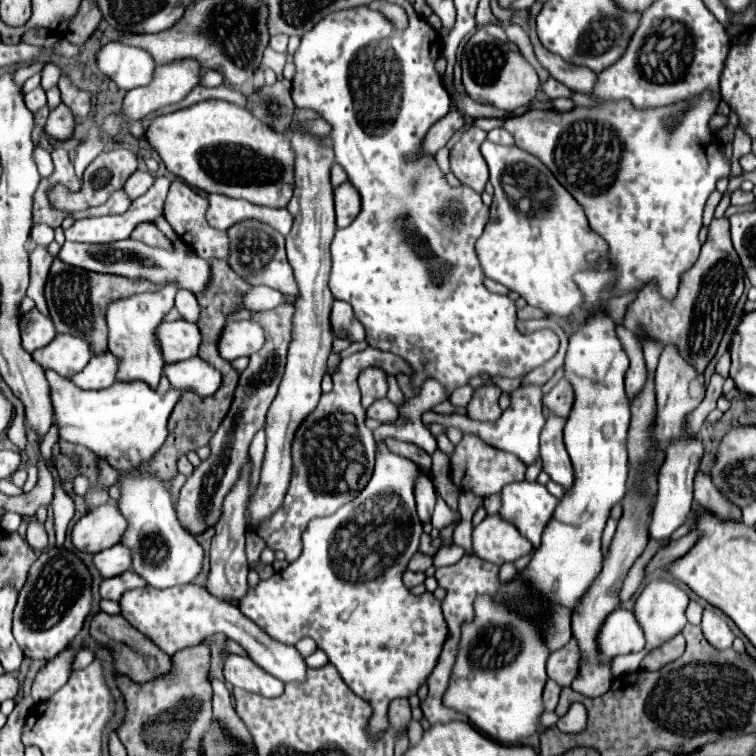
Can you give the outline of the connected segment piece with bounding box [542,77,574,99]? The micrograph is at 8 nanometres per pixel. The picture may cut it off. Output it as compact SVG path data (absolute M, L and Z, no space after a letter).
M552 77L542 85L542 89L544 89L544 93L550 95L552 99L556 99L556 97L572 97L572 95L574 95L574 91L572 91L570 87L562 85L560 81L556 81L556 79L552 79Z

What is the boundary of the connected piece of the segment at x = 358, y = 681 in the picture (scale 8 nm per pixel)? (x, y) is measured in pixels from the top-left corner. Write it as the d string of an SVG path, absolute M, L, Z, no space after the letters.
M378 441L378 445L380 445L380 453L378 453L378 457L376 457L376 469L374 469L374 475L372 475L370 483L364 487L364 491L362 491L354 501L350 501L348 505L344 505L342 509L338 509L334 515L330 515L330 517L320 517L320 519L316 519L316 521L310 521L308 529L306 529L304 535L302 535L302 541L304 541L302 555L300 555L294 563L290 563L284 571L276 573L272 579L260 581L254 589L248 589L248 595L246 595L244 599L240 599L240 611L242 611L246 617L250 617L256 625L260 625L260 629L264 629L270 637L274 637L274 639L278 639L278 641L290 641L290 645L296 643L296 641L302 639L302 637L314 637L316 645L328 655L330 663L338 669L338 673L342 675L344 683L346 683L354 693L358 693L360 697L364 697L364 699L372 705L374 713L372 713L372 717L370 717L370 721L368 721L368 735L374 737L374 739L390 727L390 721L388 721L388 703L390 703L392 699L396 699L396 697L410 697L410 695L418 693L420 685L426 683L426 679L428 679L428 675L432 673L432 669L434 669L434 665L436 665L436 659L438 659L438 655L440 655L440 651L442 651L442 645L444 645L444 641L446 641L446 635L448 635L448 627L444 625L444 617L442 617L442 611L440 611L440 601L438 601L432 593L428 593L428 591L416 597L416 595L412 595L412 593L404 587L404 583L402 583L402 573L406 571L406 565L408 565L410 557L418 551L418 543L420 543L420 535L422 535L422 523L420 523L420 519L418 519L418 515L416 515L414 493L412 493L414 479L420 475L420 471L418 471L418 467L416 467L414 463L410 463L408 459L390 453L390 451L386 449L384 441Z

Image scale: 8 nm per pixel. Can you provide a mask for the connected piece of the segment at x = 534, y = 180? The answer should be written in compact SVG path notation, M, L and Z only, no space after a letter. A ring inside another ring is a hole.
M490 141L482 143L482 155L490 167L490 183L496 189L494 203L490 206L490 221L488 221L482 237L476 243L476 253L478 253L478 261L480 261L484 275L502 283L510 291L518 293L522 299L526 299L528 305L538 307L548 315L558 315L558 317L572 315L572 311L578 309L584 301L584 295L580 293L578 285L574 283L574 275L584 269L612 271L614 265L608 259L608 245L604 243L604 239L600 239L590 229L582 205L556 181L556 177L552 177L552 173L548 171L548 167L544 163L536 161L536 157L532 157L530 153L524 153L516 145L504 147L504 145L496 145ZM538 187L552 187L552 193L554 193L552 207L550 207L550 211L544 211L542 215L526 217L520 211L518 203L536 203ZM592 251L596 251L600 255L598 261L586 261L586 255Z

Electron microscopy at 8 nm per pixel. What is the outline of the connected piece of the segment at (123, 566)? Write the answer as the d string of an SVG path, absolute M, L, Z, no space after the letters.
M114 545L112 549L104 549L92 557L94 567L102 577L116 577L132 567L132 557L128 553L128 547Z

